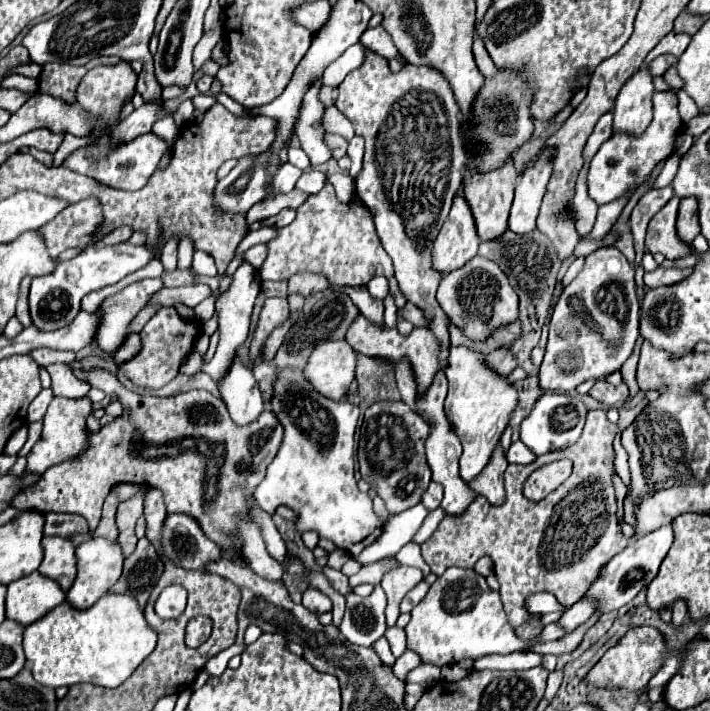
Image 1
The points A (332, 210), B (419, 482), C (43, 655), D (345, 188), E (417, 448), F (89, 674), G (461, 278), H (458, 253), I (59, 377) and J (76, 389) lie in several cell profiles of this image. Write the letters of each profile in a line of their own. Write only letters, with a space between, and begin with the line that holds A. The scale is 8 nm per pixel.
A
B E
C F
D
G
H
I J

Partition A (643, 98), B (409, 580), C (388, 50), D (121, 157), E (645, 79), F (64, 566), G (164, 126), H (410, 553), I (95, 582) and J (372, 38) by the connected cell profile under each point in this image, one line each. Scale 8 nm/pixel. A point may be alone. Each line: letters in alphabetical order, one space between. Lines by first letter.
A E
B
C J
D
F
G
H
I

